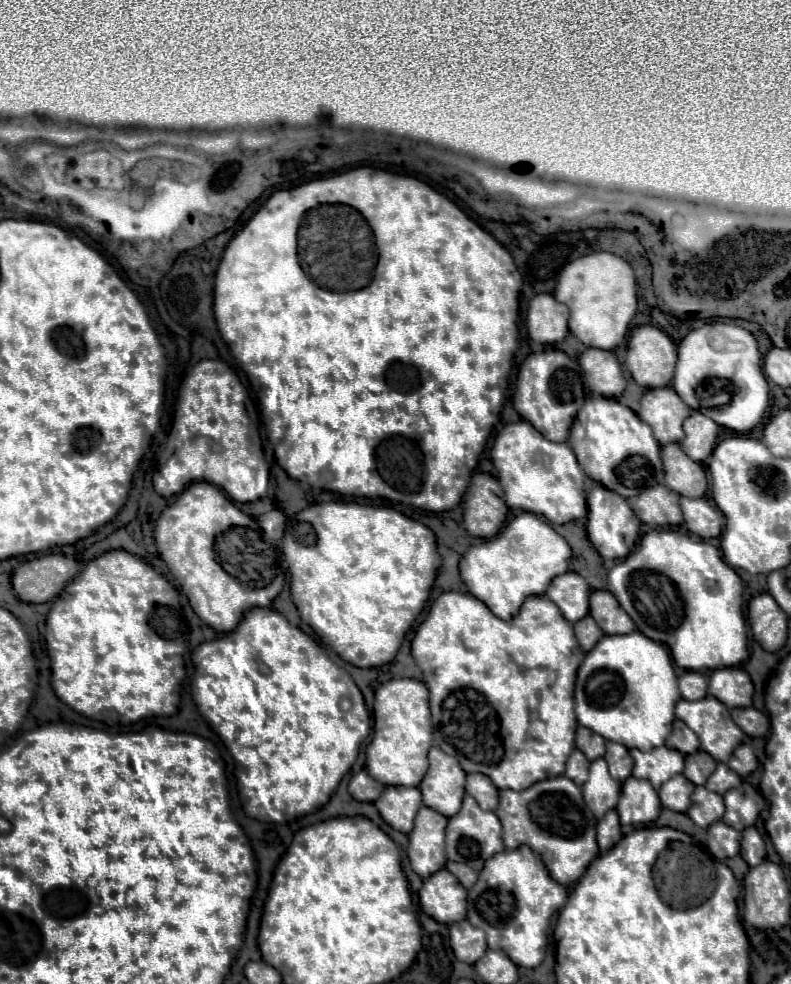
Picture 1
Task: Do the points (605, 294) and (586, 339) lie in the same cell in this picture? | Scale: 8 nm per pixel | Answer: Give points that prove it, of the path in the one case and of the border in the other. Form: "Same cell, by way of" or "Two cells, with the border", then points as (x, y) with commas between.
Same cell, by way of (594, 316)

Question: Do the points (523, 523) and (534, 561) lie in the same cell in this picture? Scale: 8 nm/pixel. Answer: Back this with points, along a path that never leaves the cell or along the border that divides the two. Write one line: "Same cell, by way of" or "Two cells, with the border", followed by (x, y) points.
Same cell, by way of (530, 542)

